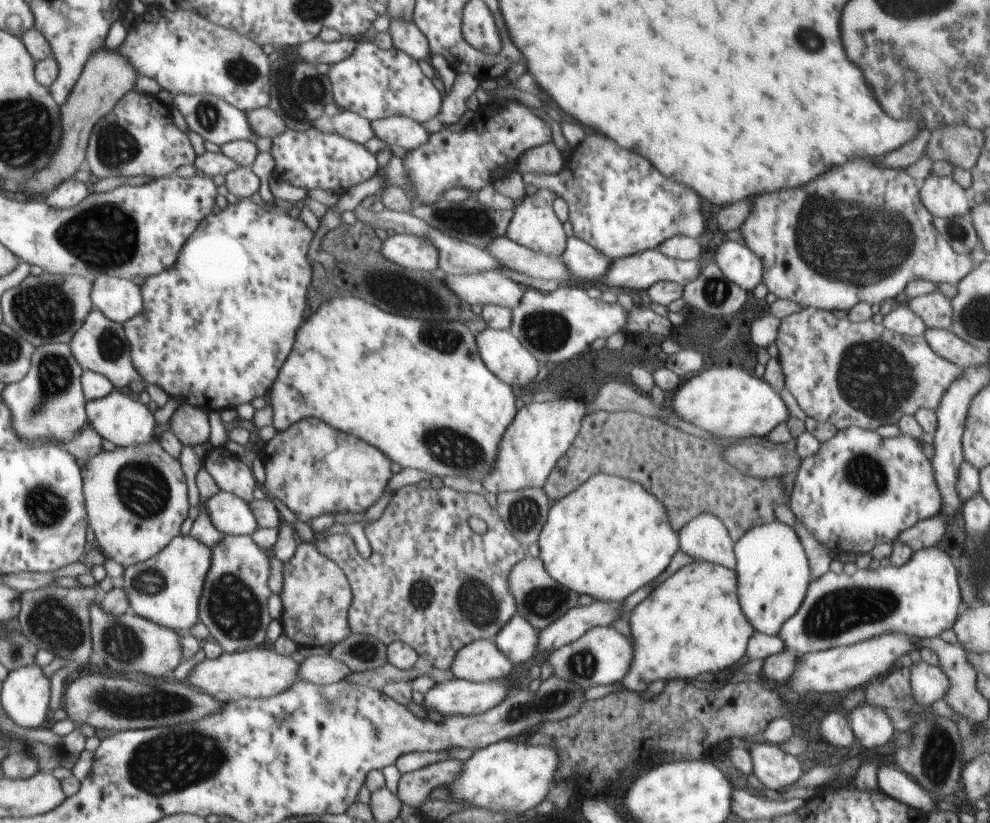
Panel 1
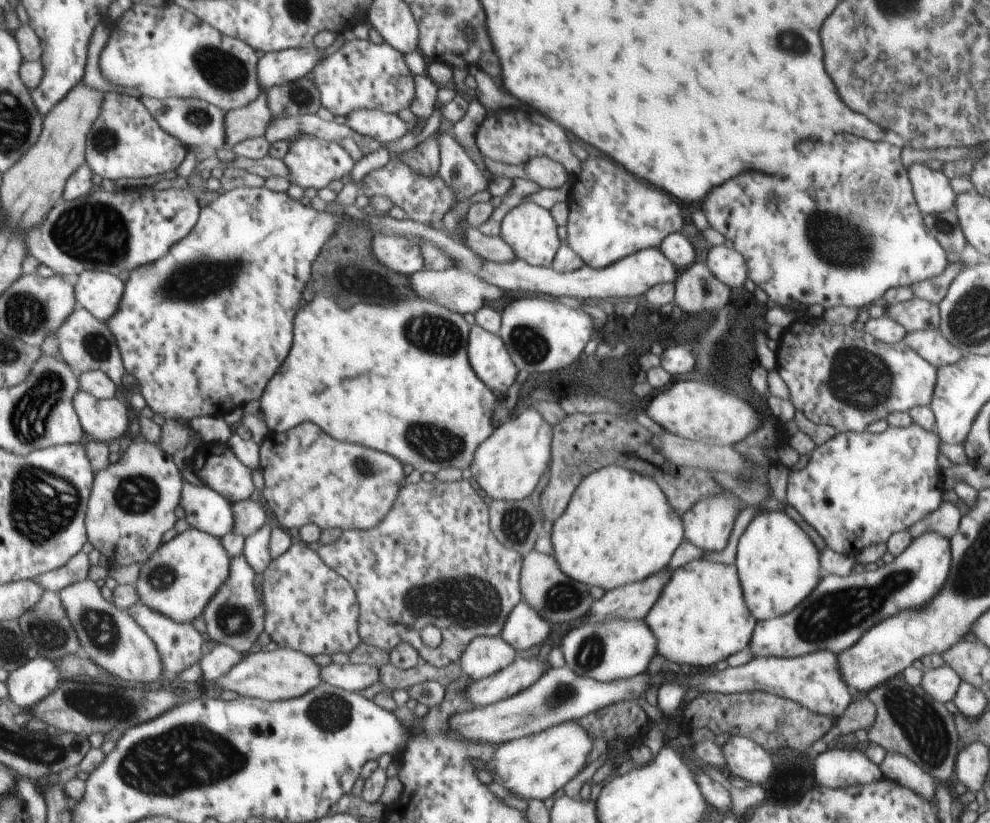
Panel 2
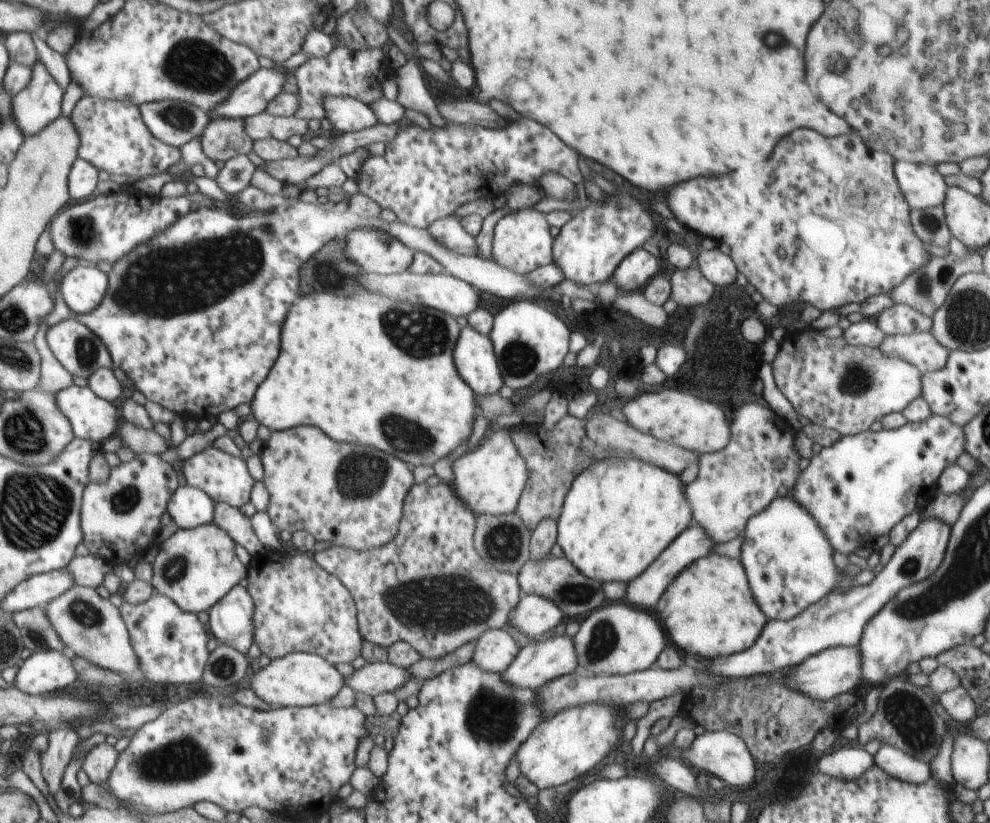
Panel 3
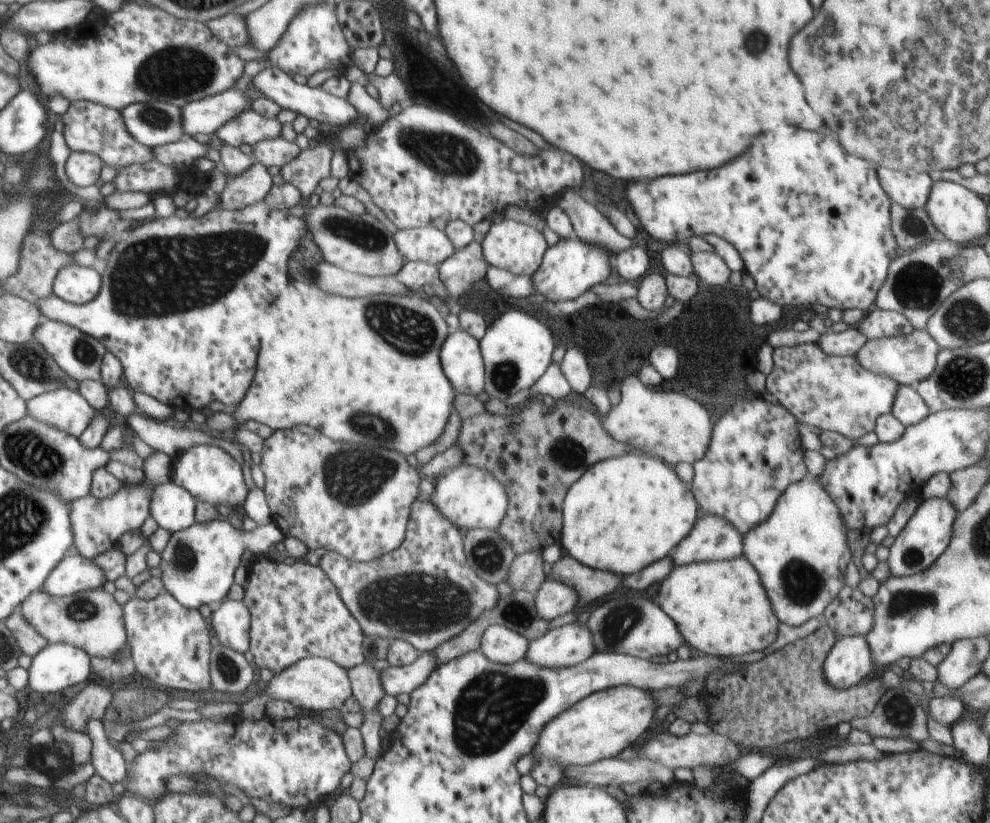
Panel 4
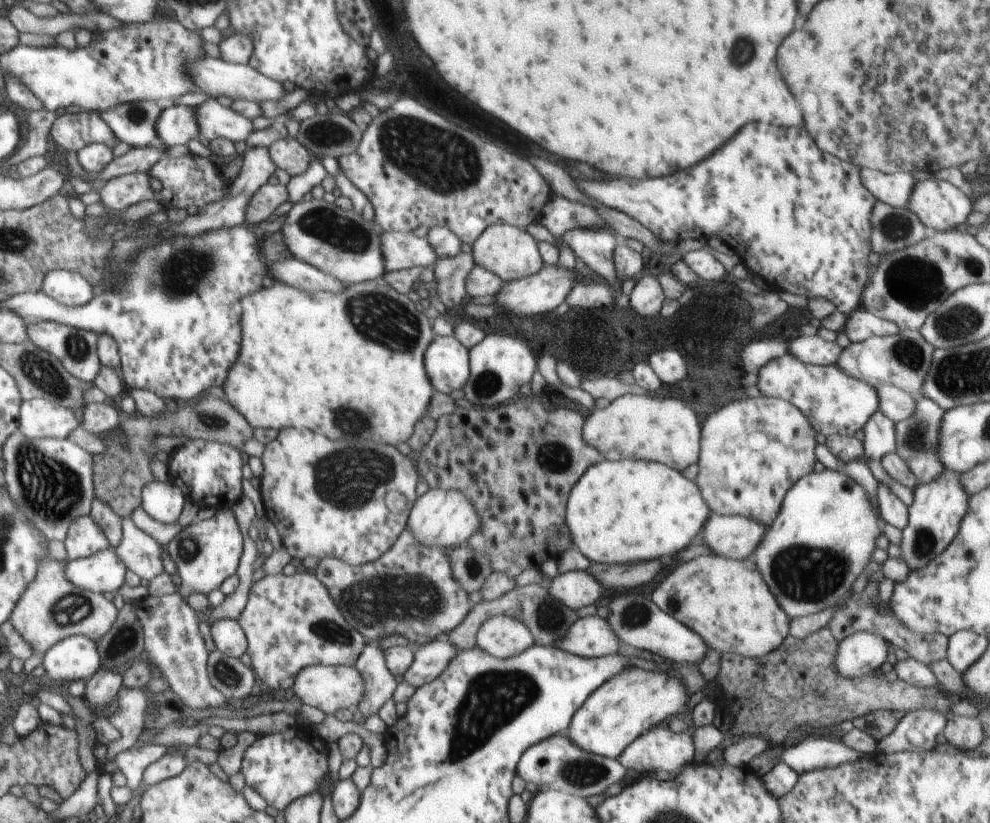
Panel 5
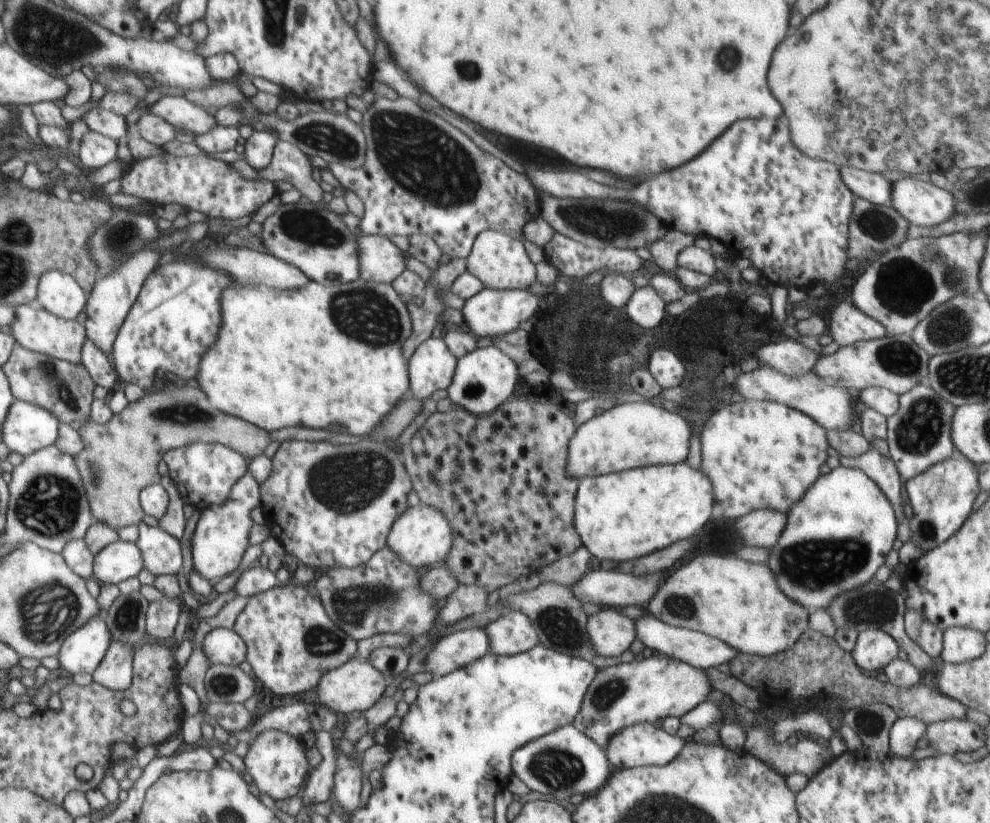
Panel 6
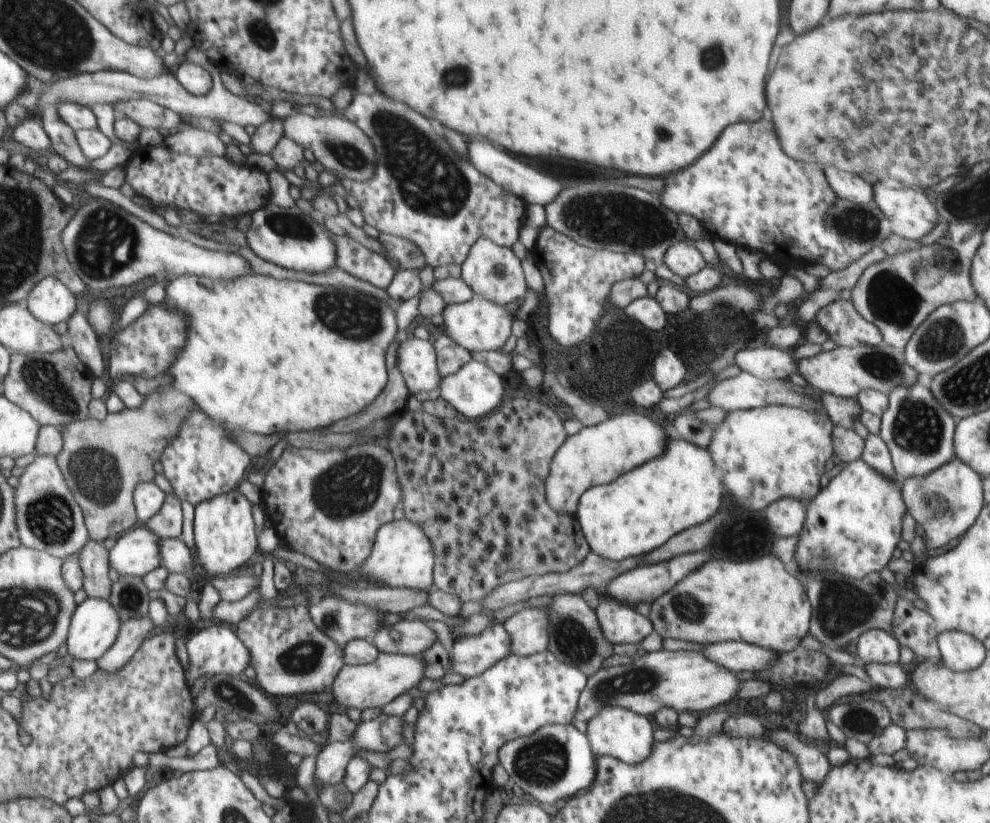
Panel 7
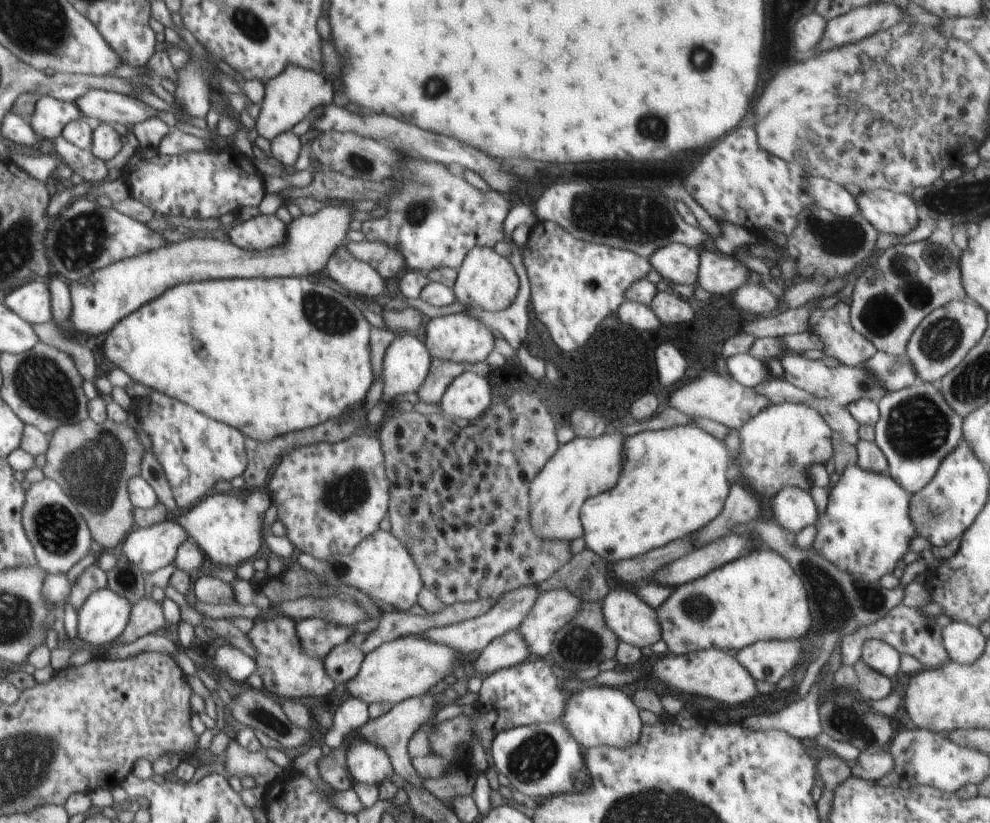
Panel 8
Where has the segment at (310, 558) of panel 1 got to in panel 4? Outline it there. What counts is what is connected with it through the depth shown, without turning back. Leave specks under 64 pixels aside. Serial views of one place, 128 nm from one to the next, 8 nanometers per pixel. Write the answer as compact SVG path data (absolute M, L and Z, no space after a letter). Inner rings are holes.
M259 556L251 561L247 574L248 588L243 602L251 615L249 651L254 657L257 671L269 668L273 675L305 657L323 657L346 670L363 664L364 634L356 618L344 605L333 581L319 568L297 560L295 564L277 564L268 557Z

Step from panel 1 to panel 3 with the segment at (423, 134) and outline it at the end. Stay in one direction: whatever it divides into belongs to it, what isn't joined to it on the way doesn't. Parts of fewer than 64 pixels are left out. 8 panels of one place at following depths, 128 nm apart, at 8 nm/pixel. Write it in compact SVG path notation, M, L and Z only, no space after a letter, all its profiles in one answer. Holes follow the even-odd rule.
M332 96L324 102L324 110L336 133L358 132L378 125L378 118L368 105L350 96Z

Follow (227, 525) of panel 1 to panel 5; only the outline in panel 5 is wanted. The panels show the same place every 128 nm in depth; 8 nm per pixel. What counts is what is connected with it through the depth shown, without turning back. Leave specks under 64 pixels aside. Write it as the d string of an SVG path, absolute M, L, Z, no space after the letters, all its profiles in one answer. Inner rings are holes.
M154 480L141 492L142 508L162 524L176 524L187 501L184 490L170 481Z

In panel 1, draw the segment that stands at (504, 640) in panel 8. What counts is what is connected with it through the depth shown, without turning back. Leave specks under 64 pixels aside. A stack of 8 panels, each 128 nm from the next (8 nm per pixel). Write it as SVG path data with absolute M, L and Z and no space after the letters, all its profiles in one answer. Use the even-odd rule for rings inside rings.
M331 655L310 656L298 666L300 681L305 680L319 685L344 682L350 674L352 674L352 670L346 664L332 658Z

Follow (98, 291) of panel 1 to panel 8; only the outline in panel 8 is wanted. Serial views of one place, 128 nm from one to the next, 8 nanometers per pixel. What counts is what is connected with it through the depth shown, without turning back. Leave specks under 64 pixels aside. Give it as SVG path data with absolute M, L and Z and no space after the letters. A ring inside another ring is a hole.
M34 279L1 297L22 320L42 324L53 319L53 301L46 279Z

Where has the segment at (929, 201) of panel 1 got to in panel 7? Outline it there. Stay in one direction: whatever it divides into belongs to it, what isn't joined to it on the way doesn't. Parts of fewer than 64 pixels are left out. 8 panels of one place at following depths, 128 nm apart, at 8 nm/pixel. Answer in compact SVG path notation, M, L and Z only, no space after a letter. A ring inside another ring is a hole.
M832 167L826 168L826 180L838 198L854 202L863 209L872 209L874 188L864 178Z

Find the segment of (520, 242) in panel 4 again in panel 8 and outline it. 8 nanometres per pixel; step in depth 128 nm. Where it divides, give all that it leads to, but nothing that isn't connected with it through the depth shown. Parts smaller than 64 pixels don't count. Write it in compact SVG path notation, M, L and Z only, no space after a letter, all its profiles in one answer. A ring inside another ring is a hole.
M486 246L472 248L457 271L457 279L453 286L454 294L456 294L456 302L460 302L466 308L502 312L516 300L520 277L516 274L510 260L500 256L493 248L486 248Z

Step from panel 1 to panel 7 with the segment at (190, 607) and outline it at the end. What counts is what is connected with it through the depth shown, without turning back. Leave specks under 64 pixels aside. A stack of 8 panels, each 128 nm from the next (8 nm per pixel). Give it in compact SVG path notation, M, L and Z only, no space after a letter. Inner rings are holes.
M238 489L228 492L194 508L193 533L196 558L208 576L230 574L232 570L244 566L248 558L256 552L254 518L250 500Z

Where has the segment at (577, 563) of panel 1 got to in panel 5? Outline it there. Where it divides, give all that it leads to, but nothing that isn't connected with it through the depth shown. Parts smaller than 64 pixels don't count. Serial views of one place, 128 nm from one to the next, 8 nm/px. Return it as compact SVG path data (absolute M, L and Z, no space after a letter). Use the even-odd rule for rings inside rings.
M599 460L578 479L567 496L566 522L573 544L591 563L632 564L670 558L700 537L711 515L695 480L688 480L681 471L665 464L647 460Z

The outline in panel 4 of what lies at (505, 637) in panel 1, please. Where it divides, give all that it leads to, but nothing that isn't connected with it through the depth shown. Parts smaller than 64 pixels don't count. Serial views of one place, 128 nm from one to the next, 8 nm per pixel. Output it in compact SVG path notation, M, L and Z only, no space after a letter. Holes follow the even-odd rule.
M556 578L545 579L535 596L538 616L548 622L572 611L579 604L574 588L558 582Z

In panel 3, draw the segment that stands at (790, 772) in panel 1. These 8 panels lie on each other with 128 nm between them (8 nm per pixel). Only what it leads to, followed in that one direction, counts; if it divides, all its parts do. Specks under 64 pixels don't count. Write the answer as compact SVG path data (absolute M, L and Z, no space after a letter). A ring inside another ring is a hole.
M732 730L706 731L696 736L694 744L688 750L681 750L678 760L701 771L704 770L710 776L717 776L726 784L732 784L733 787L750 784L754 780L754 774L756 774L754 757L750 754L750 750L746 748L744 740Z

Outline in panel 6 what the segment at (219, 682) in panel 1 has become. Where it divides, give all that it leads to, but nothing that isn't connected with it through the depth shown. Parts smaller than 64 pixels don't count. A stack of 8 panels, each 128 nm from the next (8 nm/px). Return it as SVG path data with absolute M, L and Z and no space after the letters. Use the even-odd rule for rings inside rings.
M358 657L345 662L342 666L326 672L318 682L319 702L337 714L346 714L349 717L364 714L382 698L389 682L386 676L368 661L362 662Z

